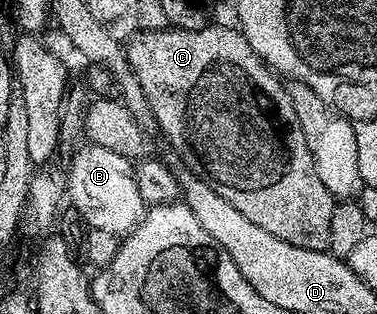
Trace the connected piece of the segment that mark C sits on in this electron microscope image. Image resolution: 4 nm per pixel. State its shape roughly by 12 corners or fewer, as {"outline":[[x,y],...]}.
{"outline":[[239,28],[152,29],[129,65],[191,172],[329,244],[287,88]]}

